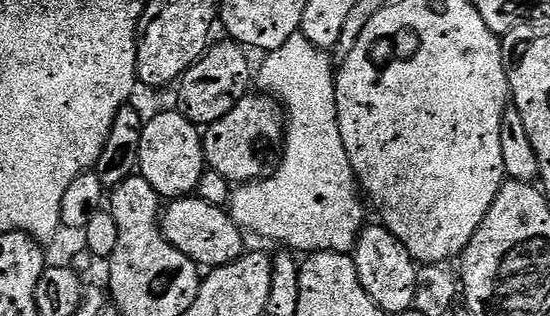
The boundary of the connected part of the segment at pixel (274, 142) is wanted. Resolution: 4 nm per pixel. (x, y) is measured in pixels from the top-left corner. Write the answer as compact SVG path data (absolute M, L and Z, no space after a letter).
M253 95L242 97L240 103L236 103L236 107L228 111L228 115L224 115L224 119L205 126L204 129L202 150L206 156L206 164L209 168L220 171L220 175L224 175L224 179L228 179L231 183L261 181L263 177L272 177L282 161L282 150L286 148L286 126L288 124L286 111L277 97L258 96L262 97L253 97Z

